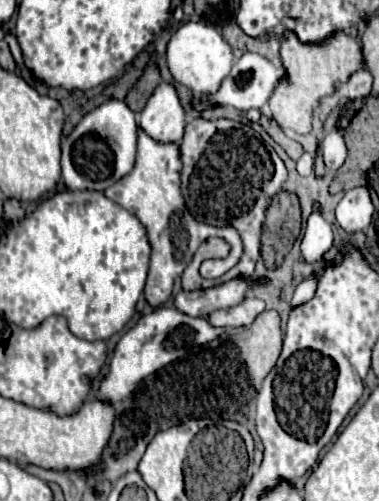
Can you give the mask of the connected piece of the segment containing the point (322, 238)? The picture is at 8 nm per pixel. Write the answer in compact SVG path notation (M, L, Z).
M314 212L308 218L306 232L302 238L302 256L310 264L318 264L324 260L324 254L332 248L332 226L318 214Z

